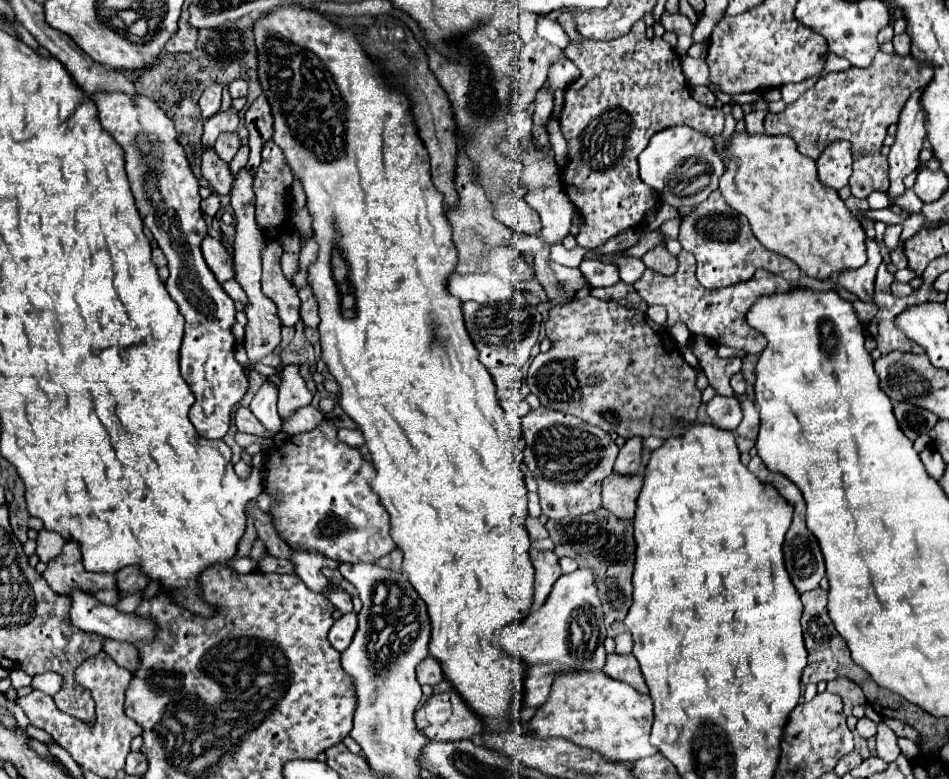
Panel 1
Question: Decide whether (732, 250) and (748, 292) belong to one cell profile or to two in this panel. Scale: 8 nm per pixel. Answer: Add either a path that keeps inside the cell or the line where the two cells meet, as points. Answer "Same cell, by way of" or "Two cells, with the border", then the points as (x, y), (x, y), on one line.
Two cells, with the border (704, 286), (714, 290), (732, 286), (736, 283), (748, 282), (754, 277), (755, 272), (761, 268), (767, 269), (774, 275), (786, 279)

